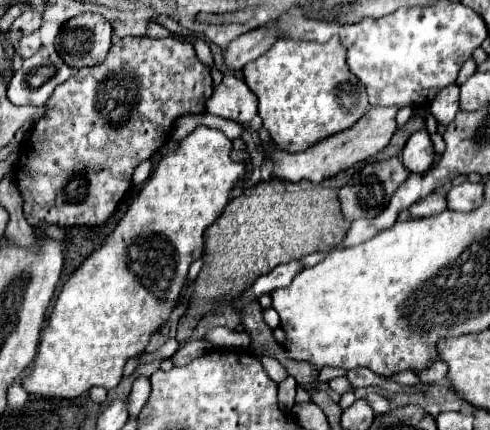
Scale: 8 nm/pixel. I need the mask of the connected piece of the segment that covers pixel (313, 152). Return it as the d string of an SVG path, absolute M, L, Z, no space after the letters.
M371 106L367 110L367 114L349 130L343 130L339 134L333 134L331 138L325 138L321 142L317 142L315 146L303 150L303 152L295 152L295 154L289 154L289 152L281 152L281 150L275 150L273 152L273 176L275 178L283 178L283 180L289 180L289 182L299 182L299 180L311 180L311 182L321 182L325 178L331 178L335 176L337 172L341 170L347 170L351 168L353 164L357 162L363 162L371 156L375 156L377 152L381 152L391 136L395 134L397 130L397 124L395 124L395 114L397 114L397 108L383 108L383 106Z

